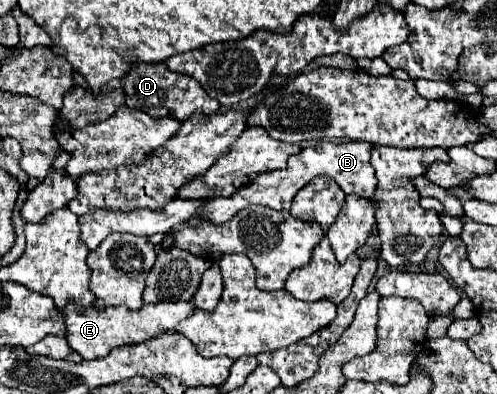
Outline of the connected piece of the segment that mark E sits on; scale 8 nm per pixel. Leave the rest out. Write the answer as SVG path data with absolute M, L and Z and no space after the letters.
M67 302L61 310L65 320L65 338L73 352L81 354L83 360L95 360L99 356L107 356L111 348L131 344L131 342L145 342L155 336L161 336L173 330L181 320L191 316L195 306L191 302L159 302L159 304L143 304L141 310L131 310L125 306L119 308L105 308L97 310L93 306L79 306L77 302Z

